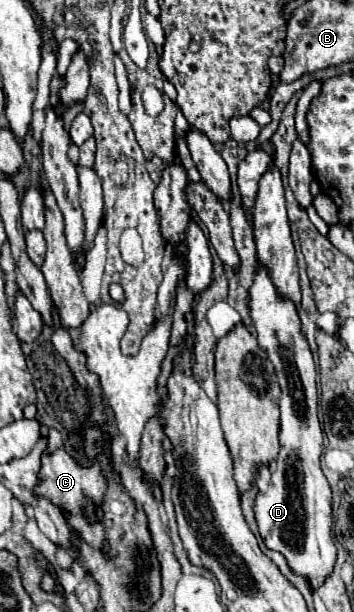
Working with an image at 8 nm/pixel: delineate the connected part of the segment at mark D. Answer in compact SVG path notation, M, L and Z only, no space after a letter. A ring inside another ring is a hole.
M258 264L254 282L248 290L248 312L258 344L276 366L276 376L282 388L280 454L272 468L272 484L268 492L258 494L254 502L254 514L266 546L284 554L290 568L316 588L332 572L336 560L336 546L332 542L332 494L328 480L320 470L324 434L318 422L316 368L306 334L302 332L296 304L278 292L270 278L270 270L264 264Z

